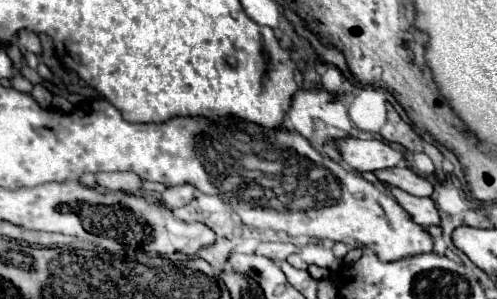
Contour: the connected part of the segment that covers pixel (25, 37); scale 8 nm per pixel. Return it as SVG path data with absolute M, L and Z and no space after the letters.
M20 30L20 32L16 34L16 42L18 42L20 48L30 50L30 52L34 52L34 54L38 54L38 56L40 56L40 52L42 52L38 36L36 36L34 32L30 32L30 30Z

